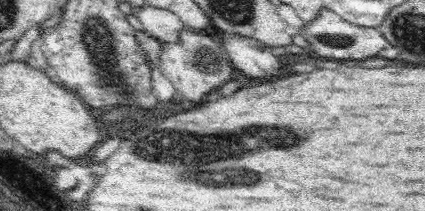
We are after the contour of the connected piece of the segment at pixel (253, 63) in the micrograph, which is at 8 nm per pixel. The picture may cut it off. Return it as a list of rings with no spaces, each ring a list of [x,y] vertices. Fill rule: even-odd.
[[[227,35],[220,42],[227,52],[230,63],[250,78],[264,78],[266,74],[280,72],[280,54],[272,52],[260,41],[242,35]],[[268,50],[268,52],[266,52]],[[266,72],[266,74],[264,74]]]

